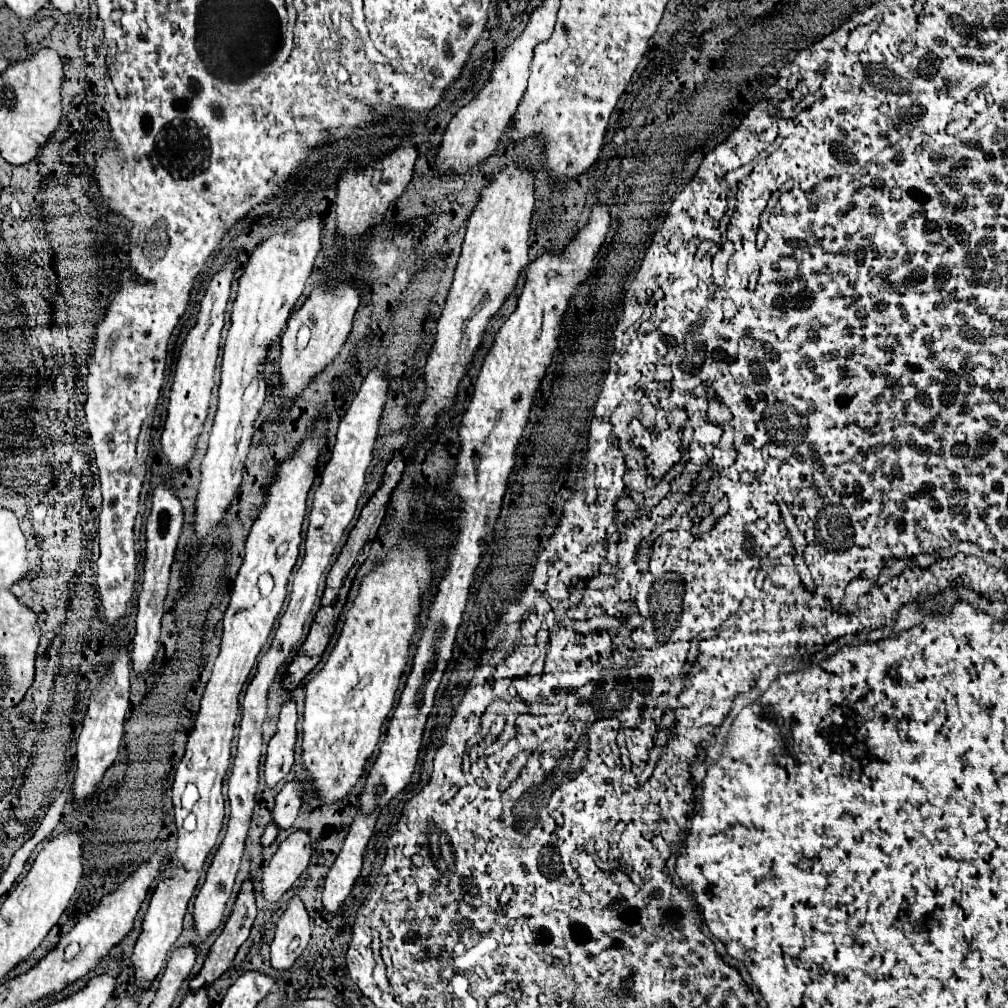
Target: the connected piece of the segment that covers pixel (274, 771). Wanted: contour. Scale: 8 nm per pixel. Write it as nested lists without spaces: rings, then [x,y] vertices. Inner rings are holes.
[[[288,700],[278,718],[278,730],[268,742],[268,752],[264,760],[264,778],[268,786],[276,786],[294,766],[294,742],[296,742],[296,702]]]

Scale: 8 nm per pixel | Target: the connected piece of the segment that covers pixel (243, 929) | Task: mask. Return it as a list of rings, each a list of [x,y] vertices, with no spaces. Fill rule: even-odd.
[[[248,878],[244,880],[238,892],[238,898],[228,922],[224,924],[216,942],[210,946],[202,970],[190,980],[192,990],[212,984],[220,974],[224,974],[230,968],[236,950],[250,934],[254,918],[256,918],[256,894],[254,894],[254,884]]]

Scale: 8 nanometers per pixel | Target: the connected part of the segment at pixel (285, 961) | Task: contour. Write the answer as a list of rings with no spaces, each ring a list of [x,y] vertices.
[[[294,894],[276,924],[274,940],[270,944],[272,966],[278,970],[290,968],[306,948],[308,940],[310,940],[308,914],[298,894]]]

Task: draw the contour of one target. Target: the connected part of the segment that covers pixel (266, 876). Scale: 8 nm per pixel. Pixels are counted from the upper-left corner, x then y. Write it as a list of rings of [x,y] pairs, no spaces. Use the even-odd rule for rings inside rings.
[[[294,830],[284,842],[280,842],[274,858],[262,874],[262,890],[266,900],[278,902],[294,880],[306,870],[312,856],[312,840],[304,830]]]

